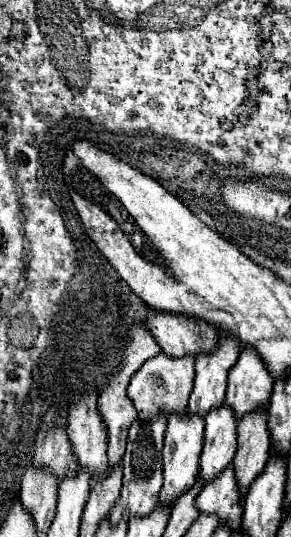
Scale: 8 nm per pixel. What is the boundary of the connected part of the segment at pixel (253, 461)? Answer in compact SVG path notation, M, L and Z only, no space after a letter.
M264 408L260 414L246 414L238 422L238 450L234 456L234 468L242 494L248 492L252 480L264 470L268 458L268 412Z

